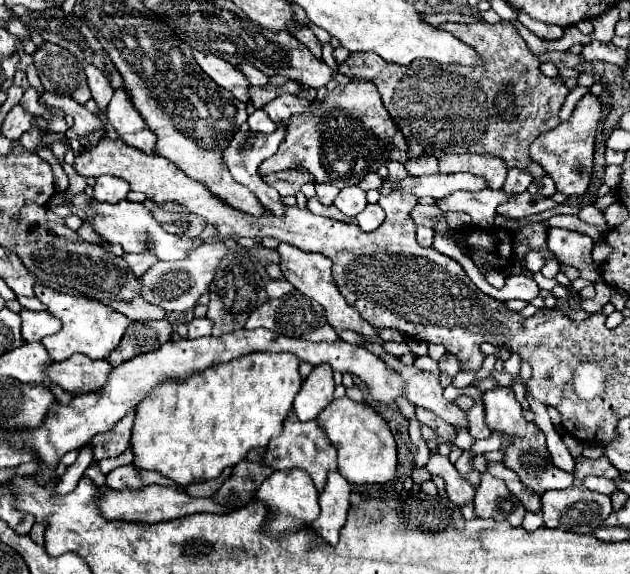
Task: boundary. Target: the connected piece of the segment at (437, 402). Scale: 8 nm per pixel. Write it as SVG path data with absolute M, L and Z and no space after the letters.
M381 353L379 357L383 361L387 361L387 365L391 365L391 369L395 369L395 373L399 373L403 377L403 381L405 381L403 395L413 405L433 411L437 417L445 419L451 425L467 427L467 415L453 401L447 401L443 397L443 389L435 375L421 371L415 365L405 365L405 363L401 363L399 357L395 357L391 353Z

